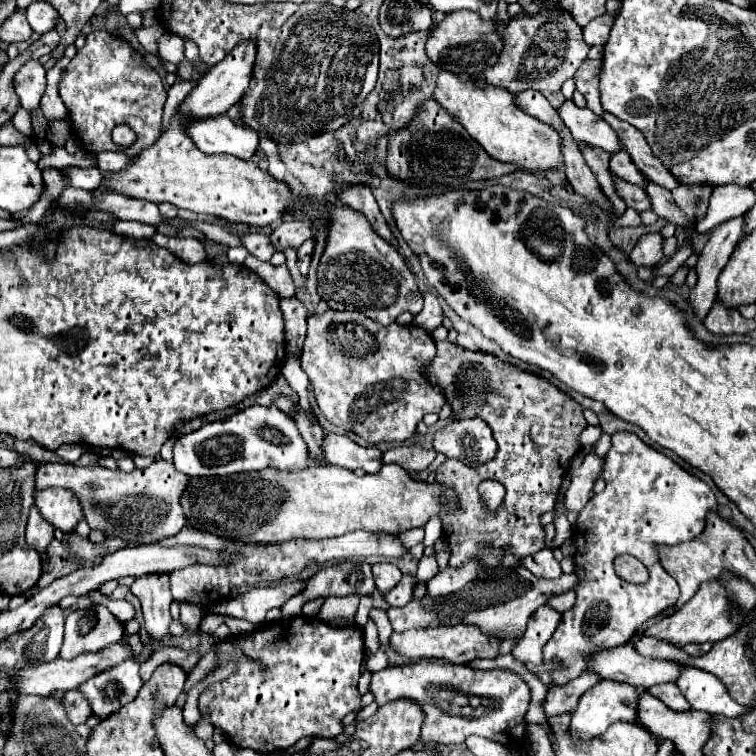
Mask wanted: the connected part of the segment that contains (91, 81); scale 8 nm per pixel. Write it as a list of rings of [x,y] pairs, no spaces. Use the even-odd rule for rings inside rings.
[[[104,30],[88,34],[84,48],[80,48],[70,60],[66,74],[58,84],[58,92],[72,116],[74,132],[80,136],[84,150],[94,154],[104,150],[122,150],[128,156],[134,156],[142,148],[154,144],[154,140],[162,134],[166,90],[158,72],[146,70],[144,60],[146,58],[126,40]],[[138,82],[144,82],[146,86]],[[118,124],[128,124],[136,132],[136,142],[132,146],[114,144],[112,130]]]

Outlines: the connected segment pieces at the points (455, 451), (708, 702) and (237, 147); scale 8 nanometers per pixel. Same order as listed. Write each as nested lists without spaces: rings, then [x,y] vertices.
[[[482,418],[454,420],[434,436],[434,450],[446,458],[456,458],[468,466],[478,466],[494,458],[496,440]]]
[[[686,668],[676,684],[694,710],[708,712],[708,714],[724,714],[728,718],[734,718],[750,710],[736,704],[724,690],[724,684],[720,684],[716,676],[710,676],[704,670]]]
[[[228,116],[194,120],[186,126],[186,132],[204,154],[230,154],[250,160],[258,150],[258,134]]]

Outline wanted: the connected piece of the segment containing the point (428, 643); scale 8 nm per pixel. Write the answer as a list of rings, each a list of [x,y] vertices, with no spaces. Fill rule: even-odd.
[[[456,624],[456,626],[438,626],[438,628],[418,628],[408,630],[404,634],[392,634],[390,644],[396,652],[410,658],[444,658],[450,664],[466,664],[474,658],[498,658],[502,640],[496,636],[488,636],[480,632],[480,628],[472,624]]]

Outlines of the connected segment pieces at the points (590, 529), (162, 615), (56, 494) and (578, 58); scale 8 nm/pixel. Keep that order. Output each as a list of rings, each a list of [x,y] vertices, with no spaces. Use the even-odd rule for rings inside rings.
[[[616,432],[612,436],[612,448],[606,454],[602,478],[606,482],[604,492],[594,494],[588,500],[588,504],[582,508],[576,528],[574,528],[576,530],[576,534],[574,534],[574,544],[576,544],[574,562],[576,562],[576,574],[580,578],[580,584],[574,588],[576,596],[578,596],[576,604],[570,612],[562,614],[560,626],[556,628],[556,632],[548,640],[548,644],[544,646],[544,664],[546,662],[560,664],[556,670],[550,672],[554,686],[566,686],[570,680],[578,678],[586,670],[588,656],[592,656],[592,652],[598,652],[600,648],[612,648],[612,644],[626,644],[638,624],[642,624],[644,620],[648,620],[656,614],[662,614],[666,608],[676,604],[676,600],[680,596],[680,588],[678,588],[676,580],[672,580],[672,576],[662,568],[660,558],[658,558],[658,548],[660,546],[674,546],[674,544],[680,544],[680,542],[700,536],[706,528],[708,514],[718,512],[714,492],[708,488],[706,482],[688,474],[676,462],[672,462],[668,456],[656,452],[654,448],[644,444],[638,436],[628,434],[628,432]],[[622,552],[640,556],[642,564],[650,572],[648,584],[638,584],[638,586],[628,584],[614,574],[612,562]]]
[[[148,574],[140,576],[132,584],[132,594],[142,604],[142,626],[152,642],[162,642],[170,636],[170,582],[166,574]]]
[[[66,488],[36,490],[36,508],[44,520],[62,532],[70,532],[82,520],[82,508],[74,492]]]
[[[552,10],[538,16],[516,16],[504,30],[504,52],[494,66],[488,66],[480,76],[474,76],[478,86],[498,86],[512,94],[522,90],[558,92],[564,80],[572,78],[588,54],[582,40],[582,28],[564,10]]]

